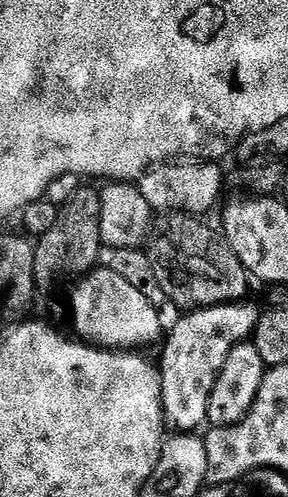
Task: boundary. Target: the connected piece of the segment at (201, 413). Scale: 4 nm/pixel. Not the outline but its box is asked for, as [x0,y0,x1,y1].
[158,303,261,435]

